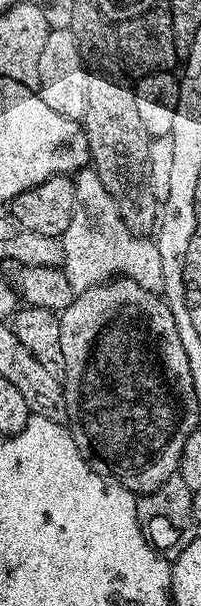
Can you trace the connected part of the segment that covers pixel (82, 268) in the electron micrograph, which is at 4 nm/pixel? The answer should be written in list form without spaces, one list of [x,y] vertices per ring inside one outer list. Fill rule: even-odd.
[[[93,167],[79,169],[73,178],[72,223],[61,235],[64,270],[75,294],[111,280],[115,275],[140,283],[140,287],[162,289],[162,260],[157,244],[149,236],[132,232],[124,223],[114,197],[104,191],[104,183]]]

